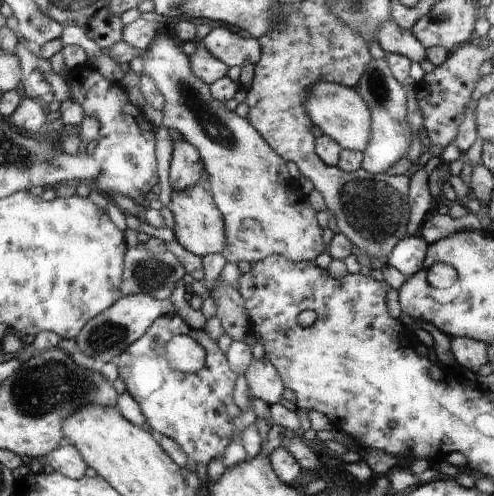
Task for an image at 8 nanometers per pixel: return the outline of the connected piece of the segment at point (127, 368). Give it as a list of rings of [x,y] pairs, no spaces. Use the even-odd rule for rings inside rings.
[[[176,313],[162,316],[115,361],[120,380],[138,402],[152,431],[172,438],[194,464],[202,462],[208,465],[211,460],[223,461],[226,448],[236,434],[236,426],[232,426],[230,418],[242,416],[243,412],[234,402],[236,373],[230,368],[225,353],[220,352],[218,344],[204,330],[192,330]],[[177,335],[190,336],[204,348],[206,359],[200,370],[188,374],[170,370],[170,364],[164,356],[164,344]]]

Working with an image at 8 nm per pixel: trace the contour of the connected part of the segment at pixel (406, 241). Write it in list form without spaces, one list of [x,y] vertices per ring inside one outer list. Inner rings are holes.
[[[418,234],[405,236],[390,252],[388,264],[408,278],[422,269],[428,251],[429,245]]]

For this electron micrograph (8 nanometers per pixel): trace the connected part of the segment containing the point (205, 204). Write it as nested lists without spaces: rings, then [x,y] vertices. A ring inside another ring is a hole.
[[[197,183],[184,190],[173,190],[170,195],[168,210],[174,217],[174,236],[176,241],[191,254],[205,257],[208,254],[221,253],[226,246],[224,220],[214,203],[213,196]]]

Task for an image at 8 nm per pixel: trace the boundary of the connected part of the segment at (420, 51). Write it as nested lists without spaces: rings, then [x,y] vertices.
[[[392,18],[382,26],[377,44],[386,53],[397,53],[406,56],[410,61],[420,62],[426,59],[426,49],[413,36],[411,30],[400,28]]]

